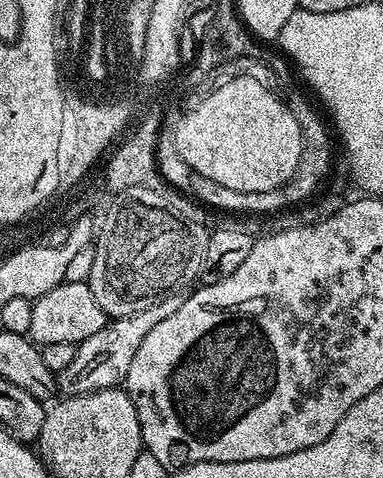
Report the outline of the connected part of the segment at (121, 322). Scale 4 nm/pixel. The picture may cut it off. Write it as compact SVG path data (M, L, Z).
M176 292L153 304L153 308L145 308L145 312L133 312L133 316L121 316L110 319L101 332L89 336L89 340L78 343L73 360L65 364L65 368L57 371L57 390L60 395L72 398L82 394L92 394L98 390L113 390L122 387L129 376L129 364L133 364L133 356L137 356L137 348L149 336L151 329L161 324L177 308L181 308L184 295Z

